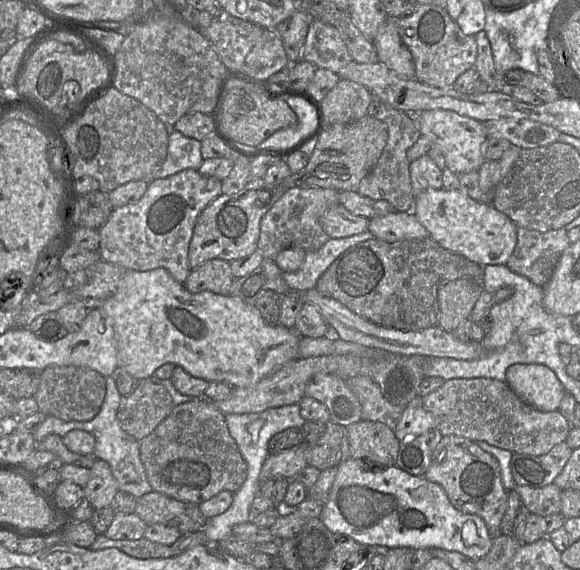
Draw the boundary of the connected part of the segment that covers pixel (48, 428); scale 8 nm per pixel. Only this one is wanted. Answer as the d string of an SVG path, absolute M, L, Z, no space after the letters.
M113 376L106 377L106 395L99 413L89 421L64 421L54 416L47 416L38 429L34 432L36 442L42 440L49 434L64 437L74 429L85 430L95 437L95 448L93 453L97 459L106 461L117 481L119 491L125 491L140 498L150 493L153 489L148 481L144 465L140 458L140 441L125 432L117 420L117 412L122 395L117 389Z

